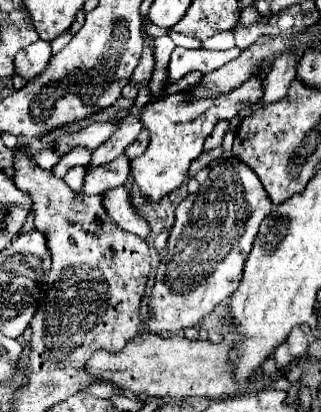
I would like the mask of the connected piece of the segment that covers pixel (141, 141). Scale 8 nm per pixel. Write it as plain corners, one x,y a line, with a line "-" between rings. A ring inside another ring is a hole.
144,128
144,130
140,132
140,136
126,148
126,156
128,156
130,160
134,160
136,156
140,156
140,154
148,148
148,142
150,142
150,134
148,134
148,130

